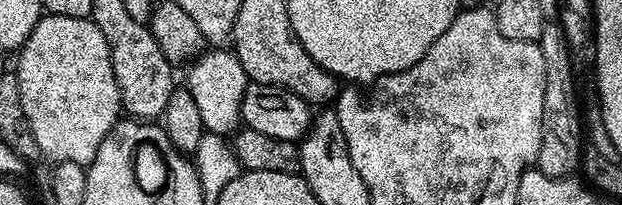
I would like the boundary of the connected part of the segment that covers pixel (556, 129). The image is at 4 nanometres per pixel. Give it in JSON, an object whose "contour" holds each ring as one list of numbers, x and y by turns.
{"contour":[[548,22,544,26,543,36,537,42,545,57,543,136,537,169,554,179,566,179,580,170,585,146,585,139,581,134,581,107,580,104,579,107,575,104,575,75,571,72,571,51,567,48,567,39,563,36,562,29,555,23]]}

